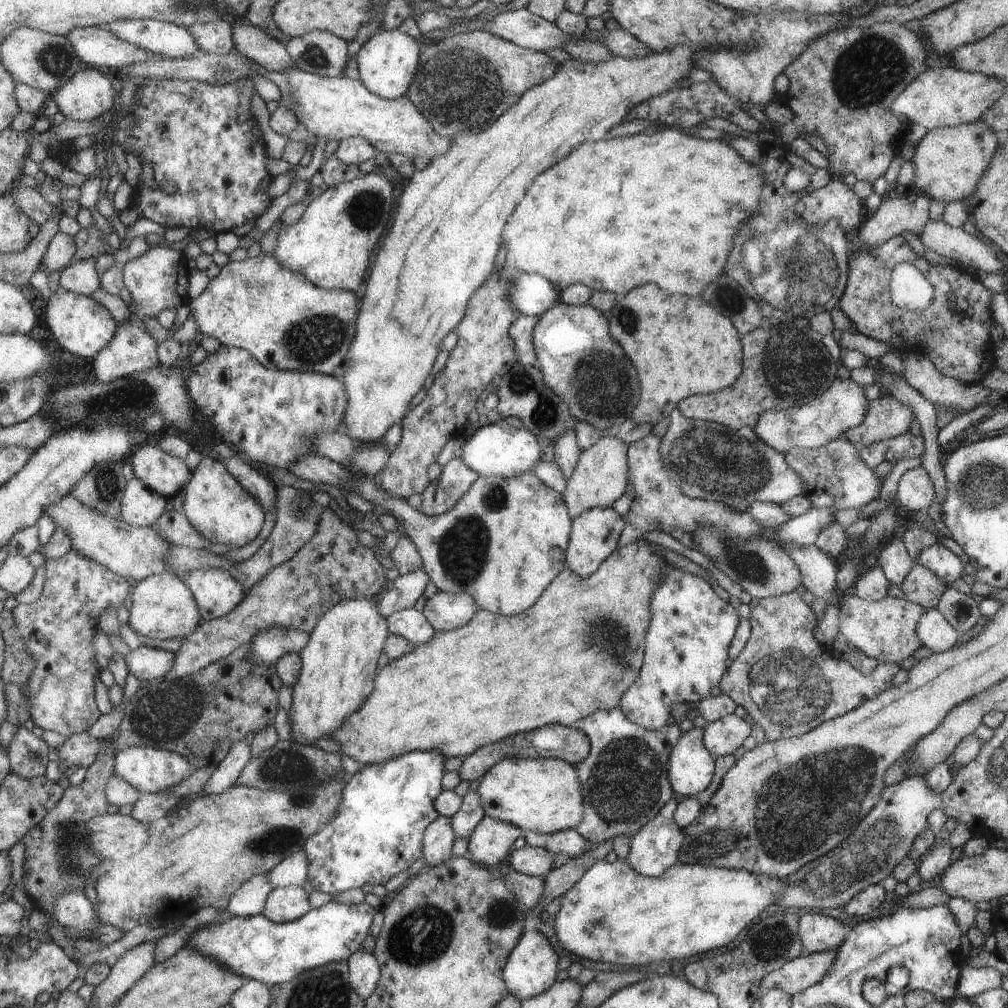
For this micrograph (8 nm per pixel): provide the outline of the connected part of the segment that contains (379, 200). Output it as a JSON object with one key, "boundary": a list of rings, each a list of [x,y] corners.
{"boundary":[[[380,172],[360,174],[352,181],[327,187],[317,196],[306,199],[304,211],[297,222],[290,225],[282,224],[281,230],[278,231],[276,246],[271,254],[281,266],[293,273],[304,275],[308,282],[312,282],[315,286],[327,290],[357,292],[367,268],[367,258],[375,248],[375,244],[379,242],[385,230],[385,222],[389,220],[391,202],[393,202],[391,184]]]}

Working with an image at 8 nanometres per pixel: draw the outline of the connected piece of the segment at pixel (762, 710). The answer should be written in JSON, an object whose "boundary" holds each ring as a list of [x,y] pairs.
{"boundary":[[[795,590],[787,594],[773,595],[772,597],[762,599],[751,598],[748,603],[748,609],[748,621],[750,624],[748,639],[743,645],[741,652],[733,659],[733,662],[729,663],[729,668],[724,672],[721,680],[718,682],[718,687],[721,695],[731,698],[736,706],[742,706],[746,710],[746,713],[749,714],[754,722],[764,730],[764,737],[767,741],[778,741],[779,739],[801,736],[803,733],[807,733],[808,730],[819,726],[822,722],[848,713],[851,709],[855,709],[856,706],[859,706],[863,701],[872,699],[879,693],[883,693],[885,689],[888,689],[892,685],[891,679],[893,675],[899,670],[897,663],[877,662],[869,674],[862,675],[848,662],[829,656],[829,654],[825,652],[826,648],[823,648],[823,645],[817,644],[817,642],[813,640],[813,628],[815,628],[815,624],[817,624],[817,622],[815,622],[815,616],[813,616],[811,608],[801,600],[801,596],[799,596]]]}

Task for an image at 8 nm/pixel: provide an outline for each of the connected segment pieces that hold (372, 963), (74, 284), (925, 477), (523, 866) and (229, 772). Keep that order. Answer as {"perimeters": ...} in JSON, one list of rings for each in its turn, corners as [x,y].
{"perimeters":[[[[357,949],[351,957],[346,958],[348,964],[348,981],[353,990],[362,999],[366,999],[376,989],[380,976],[380,966],[371,952]]],[[[95,259],[75,260],[61,272],[59,285],[65,291],[91,297],[102,286],[101,277],[97,274]]],[[[919,465],[905,471],[900,476],[895,494],[895,504],[905,506],[909,511],[921,510],[921,508],[925,510],[931,504],[934,492],[929,475]]],[[[524,845],[522,848],[513,850],[509,854],[507,864],[513,871],[523,873],[532,877],[540,877],[546,875],[553,869],[553,861],[556,854],[549,852],[541,847],[532,847]]],[[[244,739],[237,741],[223,760],[216,764],[215,770],[203,785],[201,792],[219,794],[233,786],[241,769],[250,758],[250,744],[247,744]]]]}

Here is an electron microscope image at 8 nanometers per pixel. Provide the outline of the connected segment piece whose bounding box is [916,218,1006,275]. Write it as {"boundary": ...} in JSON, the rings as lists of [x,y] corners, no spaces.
{"boundary":[[[928,218],[916,237],[925,248],[951,258],[953,263],[963,269],[973,266],[976,271],[981,269],[988,273],[1005,275],[1006,269],[995,253],[981,239],[965,233],[961,227],[952,227],[943,220],[934,221]]]}

